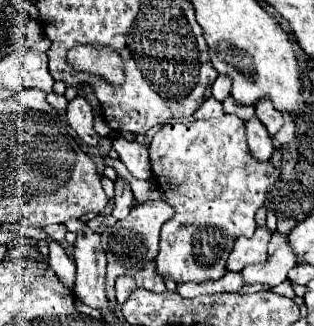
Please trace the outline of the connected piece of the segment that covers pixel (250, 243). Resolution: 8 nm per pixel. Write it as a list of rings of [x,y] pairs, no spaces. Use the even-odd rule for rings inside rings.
[[[266,225],[258,227],[254,235],[248,237],[238,237],[234,243],[234,249],[226,261],[228,271],[242,271],[246,265],[252,263],[264,263],[268,257],[268,241],[272,239],[272,233]]]

